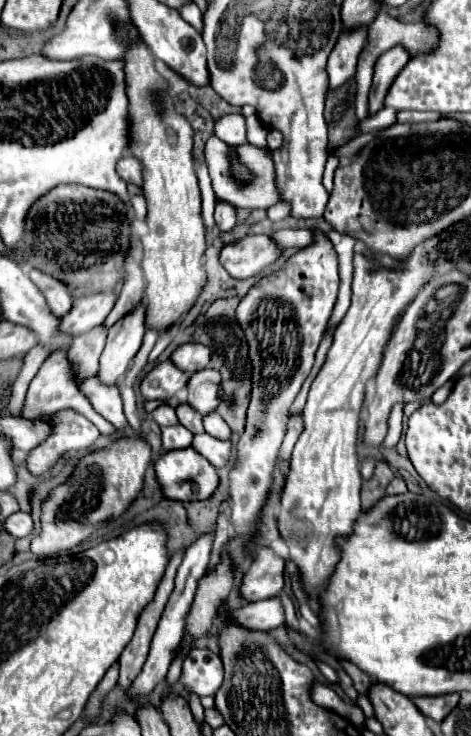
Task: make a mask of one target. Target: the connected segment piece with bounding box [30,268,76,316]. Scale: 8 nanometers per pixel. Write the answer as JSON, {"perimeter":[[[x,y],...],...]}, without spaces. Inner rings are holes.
{"perimeter":[[[30,270],[30,278],[32,282],[44,292],[50,310],[56,316],[64,316],[64,312],[68,312],[74,304],[74,296],[72,296],[72,286],[64,284],[62,280],[54,280],[52,276],[40,272],[40,270]]]}

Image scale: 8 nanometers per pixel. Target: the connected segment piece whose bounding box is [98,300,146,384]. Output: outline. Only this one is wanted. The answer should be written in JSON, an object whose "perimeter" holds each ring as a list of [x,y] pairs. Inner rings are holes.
{"perimeter":[[[140,300],[124,318],[120,318],[108,332],[106,348],[100,356],[100,380],[104,384],[116,384],[120,376],[130,368],[132,358],[140,350],[146,330],[146,304]]]}

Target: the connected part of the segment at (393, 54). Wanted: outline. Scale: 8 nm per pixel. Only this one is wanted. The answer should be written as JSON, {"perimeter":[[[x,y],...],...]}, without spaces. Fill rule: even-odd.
{"perimeter":[[[396,44],[378,56],[376,66],[374,66],[374,82],[370,88],[370,114],[376,114],[382,108],[382,100],[384,100],[392,80],[404,68],[408,58],[410,58],[410,54],[402,44]]]}

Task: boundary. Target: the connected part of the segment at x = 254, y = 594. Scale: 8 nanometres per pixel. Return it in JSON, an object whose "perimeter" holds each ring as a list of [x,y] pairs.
{"perimeter":[[[260,548],[250,568],[244,572],[240,584],[240,598],[244,602],[256,602],[274,598],[284,586],[284,560],[270,548]]]}

